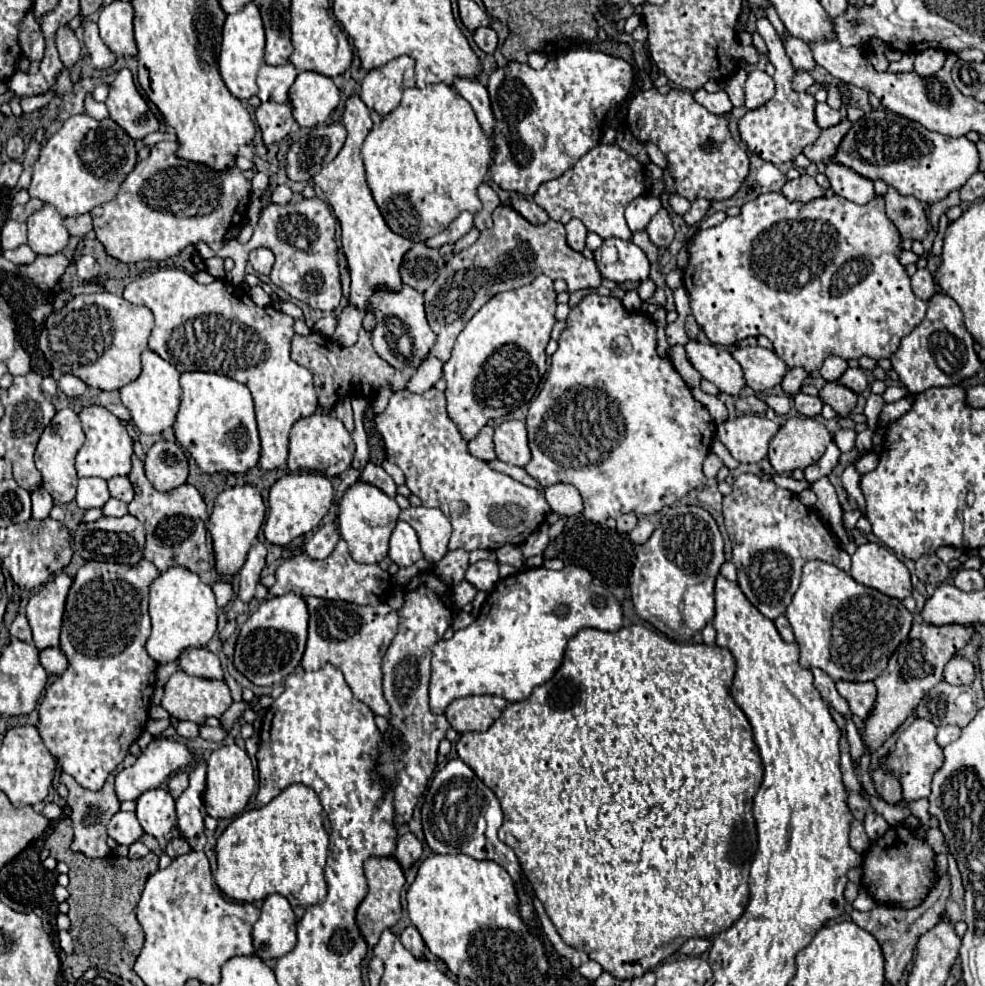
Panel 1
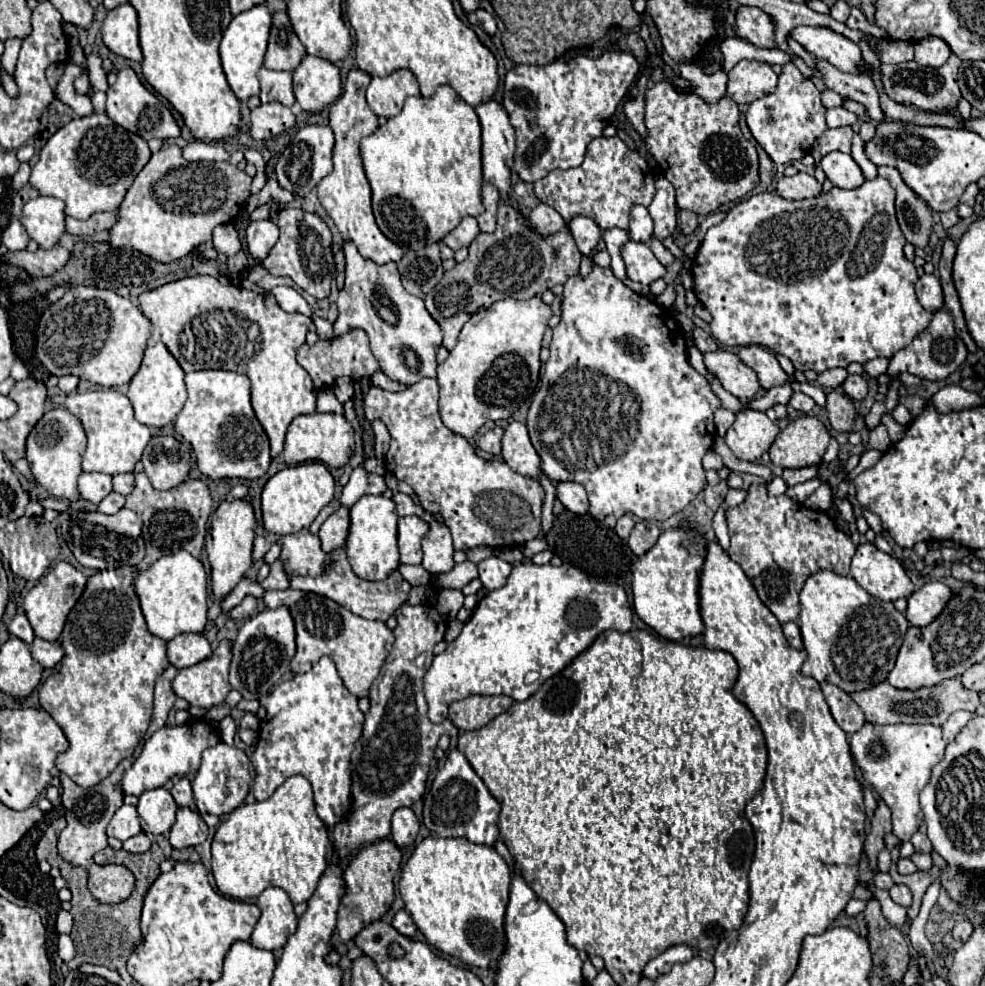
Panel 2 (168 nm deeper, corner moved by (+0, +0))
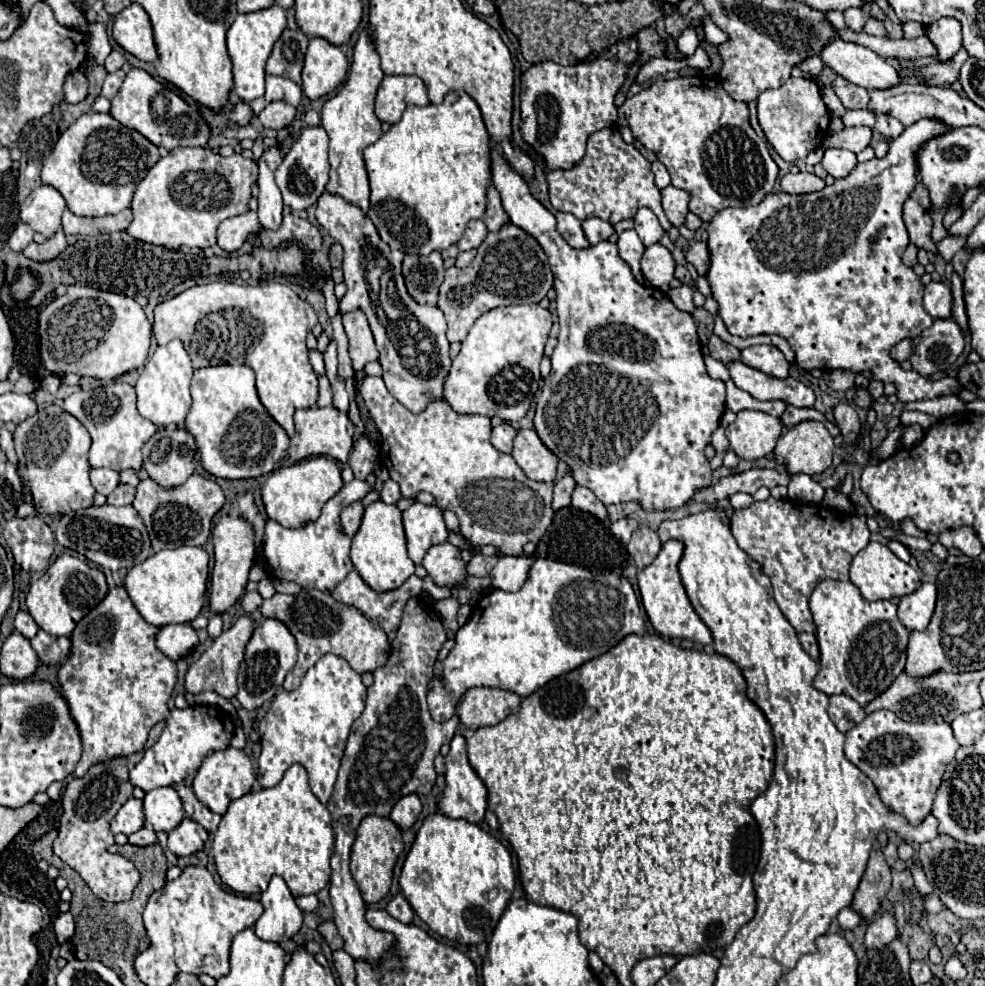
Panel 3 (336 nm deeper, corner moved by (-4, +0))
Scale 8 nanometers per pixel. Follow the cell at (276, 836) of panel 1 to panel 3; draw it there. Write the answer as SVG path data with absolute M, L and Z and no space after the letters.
M294 764L280 784L250 792L230 804L216 830L212 854L220 880L234 892L256 896L268 888L274 874L282 876L294 898L318 894L330 882L334 830L328 808L312 794L306 768Z

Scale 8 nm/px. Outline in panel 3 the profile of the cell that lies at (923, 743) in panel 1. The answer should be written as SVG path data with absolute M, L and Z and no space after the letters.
M878 710L872 712L860 722L856 728L846 732L846 758L856 764L876 786L880 800L896 814L904 816L910 826L920 826L924 818L930 814L932 798L936 796L936 790L942 782L942 774L946 770L946 764L954 758L958 750L958 744L952 736L952 728L946 722L940 724L924 724L924 722L904 722L890 710Z

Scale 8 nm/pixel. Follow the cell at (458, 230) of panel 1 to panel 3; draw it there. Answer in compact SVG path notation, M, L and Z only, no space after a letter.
M470 220L456 246L458 246L458 250L478 248L482 244L482 240L486 238L486 234L488 234L488 230L486 230L486 224L482 220Z

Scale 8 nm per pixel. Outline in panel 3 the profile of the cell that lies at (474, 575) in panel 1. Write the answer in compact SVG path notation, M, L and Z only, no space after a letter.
M500 556L496 566L490 572L492 588L504 590L504 592L516 592L526 582L526 574L530 570L530 564L534 558L524 556Z

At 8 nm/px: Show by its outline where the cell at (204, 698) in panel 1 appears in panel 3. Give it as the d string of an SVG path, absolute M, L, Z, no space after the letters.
M250 616L238 618L238 622L224 630L208 650L202 652L202 656L188 668L186 672L186 692L190 694L202 694L202 692L216 692L224 698L232 698L236 694L236 674L238 666L244 656L244 646L248 644L248 638L252 636L252 630L256 628L254 620Z

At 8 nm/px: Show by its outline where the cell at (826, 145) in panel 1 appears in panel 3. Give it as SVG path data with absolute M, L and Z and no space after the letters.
M856 126L856 128L844 128L836 134L826 136L822 142L822 148L846 148L858 154L870 144L870 140L872 140L872 130L864 126Z

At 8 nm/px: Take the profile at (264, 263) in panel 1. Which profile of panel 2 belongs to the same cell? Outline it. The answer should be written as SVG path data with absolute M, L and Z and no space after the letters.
M280 206L274 210L274 214L266 220L256 220L250 222L246 228L246 242L248 242L248 250L256 260L264 260L270 252L270 248L276 244L278 240L278 226L274 222L276 212L280 210Z

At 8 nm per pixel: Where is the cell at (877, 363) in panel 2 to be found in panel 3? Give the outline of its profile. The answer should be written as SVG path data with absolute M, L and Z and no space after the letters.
M904 340L904 342L900 342L900 344L890 352L890 356L892 356L896 362L904 362L904 360L908 360L910 350L912 350L912 342L910 342L910 340Z

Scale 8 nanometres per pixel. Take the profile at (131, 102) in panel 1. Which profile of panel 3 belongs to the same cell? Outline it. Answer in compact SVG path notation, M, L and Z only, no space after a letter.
M132 68L126 74L124 84L112 98L110 114L122 126L138 130L152 144L164 146L166 150L172 150L176 146L206 146L208 136L210 136L210 128L202 120L198 108L190 106L184 98L180 98L176 92L168 90L164 84L156 82L148 72L144 72L140 68Z

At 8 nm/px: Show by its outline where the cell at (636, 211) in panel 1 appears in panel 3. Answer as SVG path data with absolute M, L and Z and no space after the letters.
M640 208L638 214L634 216L634 230L638 232L638 236L644 242L644 246L656 244L660 240L660 236L664 234L662 226L658 224L658 218L648 208Z

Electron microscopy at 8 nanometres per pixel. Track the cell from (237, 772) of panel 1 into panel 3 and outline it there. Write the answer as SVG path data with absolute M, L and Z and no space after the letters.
M228 746L224 750L212 752L210 756L206 756L202 760L202 766L200 766L200 770L198 770L192 786L194 786L196 798L204 806L208 806L216 814L224 814L228 810L228 804L232 800L238 800L238 798L242 798L244 794L250 792L254 780L256 780L256 774L254 774L250 758L242 750L236 750L236 748Z

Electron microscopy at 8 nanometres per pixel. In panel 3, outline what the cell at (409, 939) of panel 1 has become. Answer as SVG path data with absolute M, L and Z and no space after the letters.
M394 896L388 904L388 914L396 920L400 920L402 924L412 924L414 920L414 910L408 904L408 900L404 896Z

